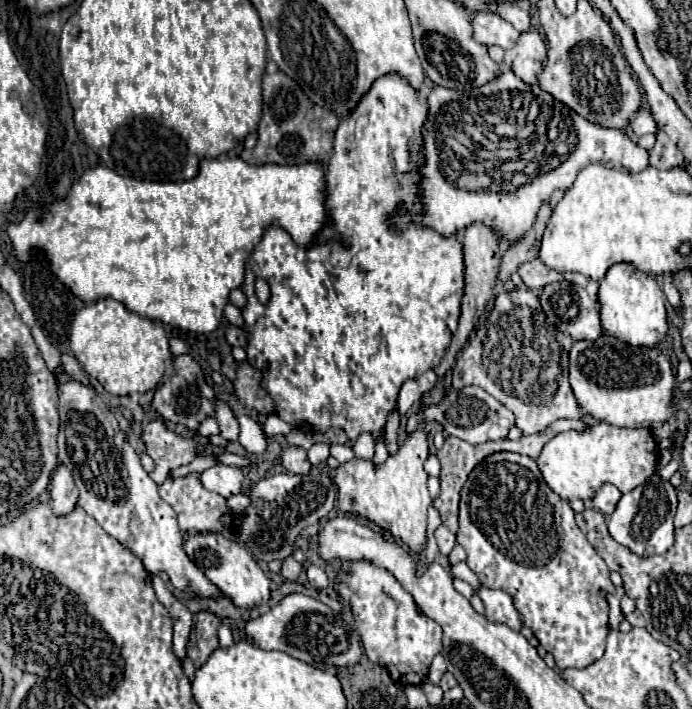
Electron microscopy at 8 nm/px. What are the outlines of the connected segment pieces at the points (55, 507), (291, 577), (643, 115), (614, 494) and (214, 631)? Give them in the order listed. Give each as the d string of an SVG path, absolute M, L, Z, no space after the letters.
M58 465L58 467L56 467L48 489L50 489L50 499L52 499L52 511L54 511L58 517L68 515L68 513L76 507L78 489L76 489L76 485L74 485L72 473L70 473L64 465Z
M288 557L288 559L282 561L280 573L282 573L284 579L288 579L288 581L296 581L296 577L300 575L300 571L302 571L302 565L300 565L294 557Z
M642 105L642 109L634 115L634 119L632 119L630 125L632 125L634 133L640 133L640 135L644 135L644 133L656 133L656 131L658 131L656 121L652 119L648 107L644 107L644 105Z
M604 485L604 487L596 493L596 497L592 499L592 503L594 503L594 507L600 509L604 515L610 515L610 513L616 509L616 503L618 503L620 495L622 495L622 493L620 493L614 485Z
M198 611L194 615L194 625L192 625L186 653L192 659L196 669L204 665L204 661L212 655L212 649L218 649L218 625L220 623L222 623L222 617L214 615L212 611Z

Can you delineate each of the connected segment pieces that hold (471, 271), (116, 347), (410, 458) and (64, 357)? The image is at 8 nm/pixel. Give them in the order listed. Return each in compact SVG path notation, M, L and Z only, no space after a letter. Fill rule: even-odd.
M470 225L464 233L462 233L462 245L464 245L464 265L466 265L466 289L464 289L464 299L462 299L462 315L460 315L460 323L458 323L458 331L452 337L452 343L442 359L442 363L434 369L440 377L444 377L444 373L454 365L456 355L462 351L462 347L468 341L470 331L476 327L478 319L480 319L480 311L486 311L492 293L494 293L494 285L498 281L498 269L500 269L500 259L502 259L502 251L500 251L500 237L496 237L496 233L492 233L492 229L488 229L488 225Z
M98 299L74 314L70 331L70 349L84 367L84 371L94 379L98 379L102 387L112 395L130 395L130 393L142 395L150 389L156 389L166 371L166 359L172 355L162 323L128 311L116 299Z
M414 431L400 445L398 453L390 455L388 461L380 467L374 467L366 459L354 459L341 464L334 475L334 483L338 487L338 509L342 513L356 513L380 525L392 537L402 539L412 553L422 553L422 547L426 545L426 509L432 503L426 487L428 473L422 467L426 457L426 433Z
M61 353L61 361L62 365L64 365L64 369L66 369L66 371L76 379L76 381L80 381L80 383L86 383L86 385L88 385L88 377L82 373L82 369L78 369L80 365L78 365L78 361L76 361L74 357L67 353Z

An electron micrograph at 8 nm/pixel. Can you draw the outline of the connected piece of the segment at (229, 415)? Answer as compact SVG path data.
M220 399L216 401L216 421L220 425L220 435L226 441L236 441L238 439L238 421L236 421L232 409L226 403L222 403Z

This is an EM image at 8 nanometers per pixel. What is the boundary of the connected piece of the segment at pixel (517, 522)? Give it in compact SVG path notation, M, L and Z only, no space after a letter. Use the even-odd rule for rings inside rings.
M498 451L472 469L462 489L460 529L456 539L466 549L466 563L478 575L480 583L488 589L502 589L512 597L524 625L530 627L540 645L554 655L558 669L584 669L604 655L608 635L608 601L598 595L598 589L616 593L616 587L610 581L610 569L574 523L570 503L564 503L544 479L540 493L540 469L534 459L520 453ZM534 507L538 507L538 519L528 529L526 517L534 513Z

